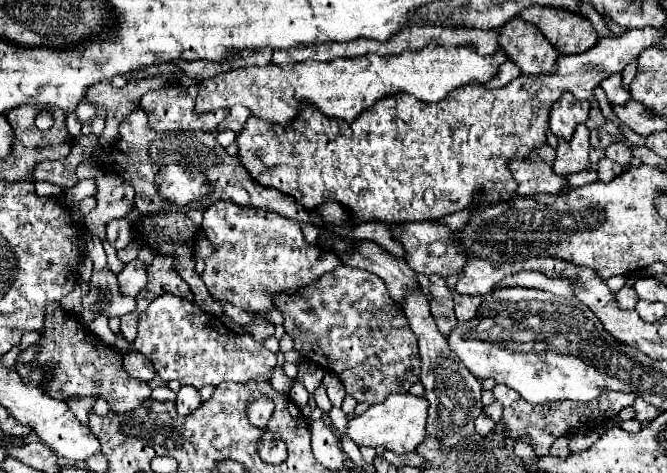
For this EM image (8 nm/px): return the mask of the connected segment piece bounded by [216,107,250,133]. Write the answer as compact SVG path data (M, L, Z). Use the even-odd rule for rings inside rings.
M234 107L228 111L226 119L216 127L216 131L224 131L224 129L232 129L232 131L240 131L244 121L250 117L250 111L246 107Z

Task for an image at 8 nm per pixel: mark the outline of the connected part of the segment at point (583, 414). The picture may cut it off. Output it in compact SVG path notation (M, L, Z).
M496 385L492 393L504 405L502 421L506 423L510 437L518 439L520 435L530 435L536 455L546 455L558 435L576 435L576 433L594 431L596 427L604 425L608 419L616 417L624 407L632 405L636 399L636 395L630 395L630 393L602 391L602 395L587 404L578 403L578 401L558 401L558 403L546 403L546 405L530 405L516 391L510 391L510 387L506 385Z

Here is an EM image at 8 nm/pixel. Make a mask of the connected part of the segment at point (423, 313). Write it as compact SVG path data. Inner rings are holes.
M418 287L418 295L406 295L406 303L402 303L402 311L410 323L412 333L418 337L420 345L420 361L422 361L422 371L420 371L420 383L424 385L426 393L424 397L430 403L430 413L428 413L428 435L438 437L444 447L454 447L458 441L474 433L474 421L482 413L482 385L466 367L460 363L460 359L450 351L446 337L438 331L432 315L430 315L430 305Z

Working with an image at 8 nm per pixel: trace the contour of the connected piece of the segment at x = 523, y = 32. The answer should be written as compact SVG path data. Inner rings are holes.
M518 17L500 27L500 47L526 75L552 73L556 69L558 51L538 27Z

